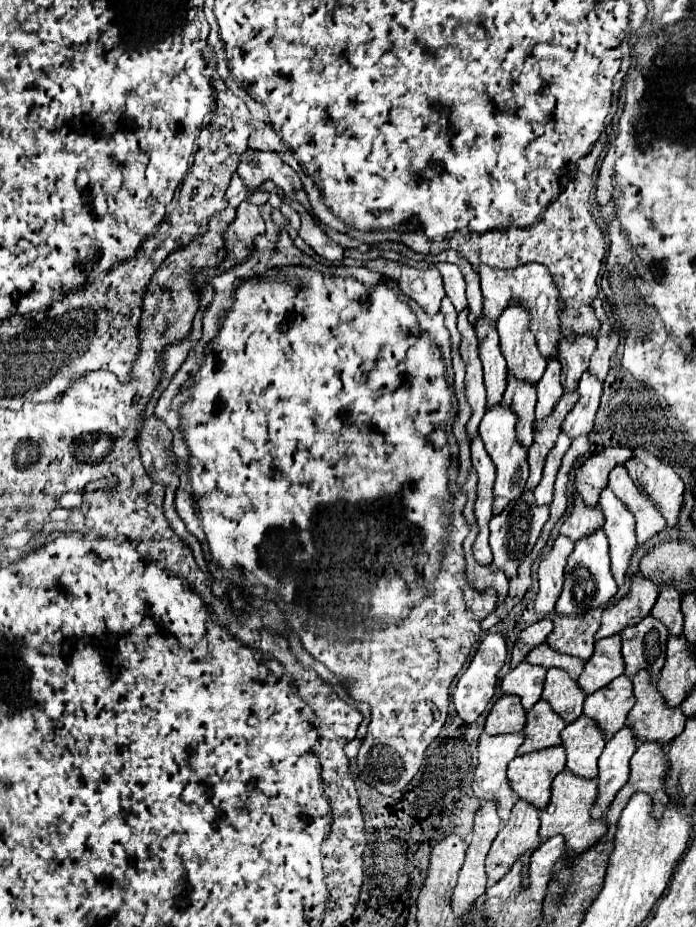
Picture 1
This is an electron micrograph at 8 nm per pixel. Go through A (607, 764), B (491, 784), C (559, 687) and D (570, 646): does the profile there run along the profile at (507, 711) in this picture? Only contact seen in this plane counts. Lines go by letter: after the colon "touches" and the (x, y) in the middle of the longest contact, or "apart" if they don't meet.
A: apart
B: touches (501, 733)
C: apart
D: apart

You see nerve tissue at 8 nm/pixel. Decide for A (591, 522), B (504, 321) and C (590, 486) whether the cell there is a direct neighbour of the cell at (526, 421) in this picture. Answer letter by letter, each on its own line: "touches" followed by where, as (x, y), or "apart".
A: apart
B: touches (520, 378)
C: apart

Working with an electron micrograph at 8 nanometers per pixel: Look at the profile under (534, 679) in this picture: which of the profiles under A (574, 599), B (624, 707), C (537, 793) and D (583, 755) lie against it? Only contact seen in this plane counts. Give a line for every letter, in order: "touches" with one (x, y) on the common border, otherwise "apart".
A: apart
B: apart
C: apart
D: apart

